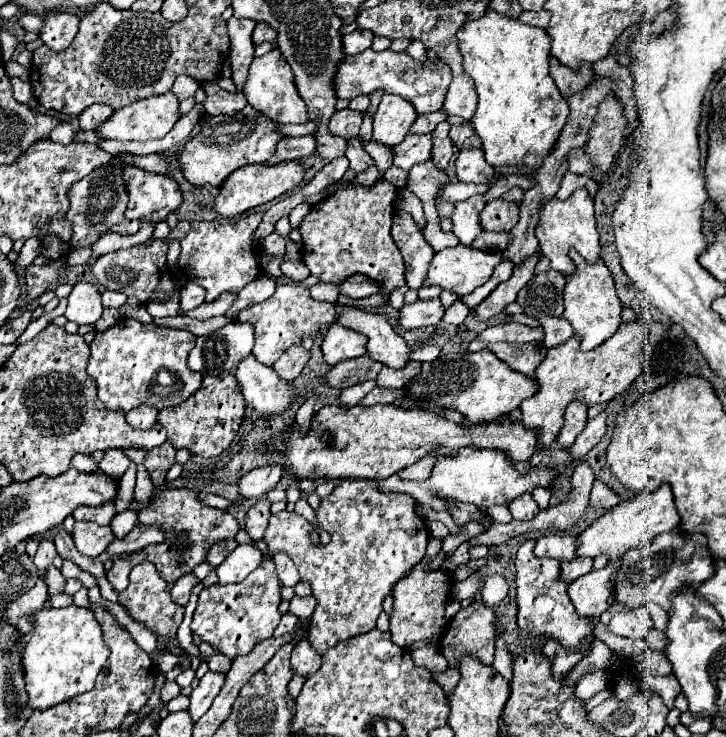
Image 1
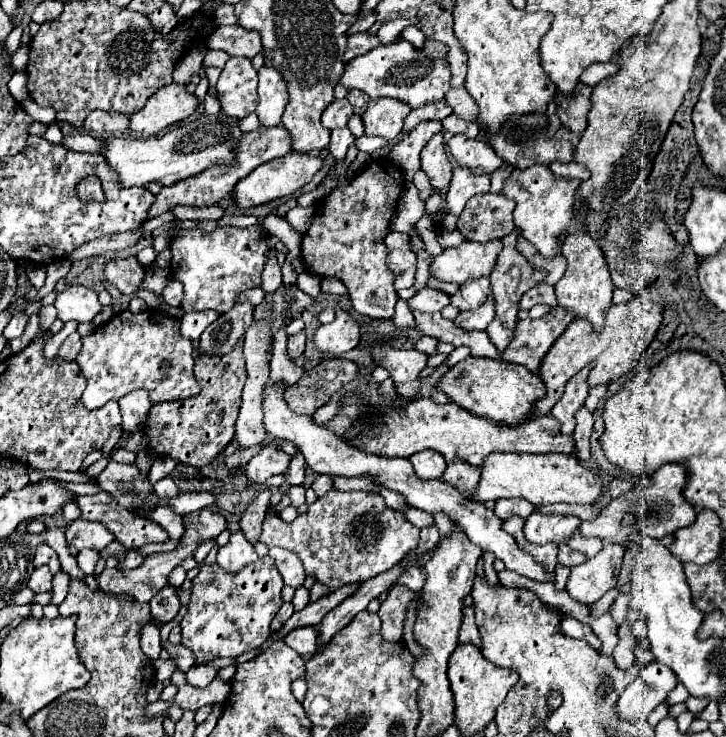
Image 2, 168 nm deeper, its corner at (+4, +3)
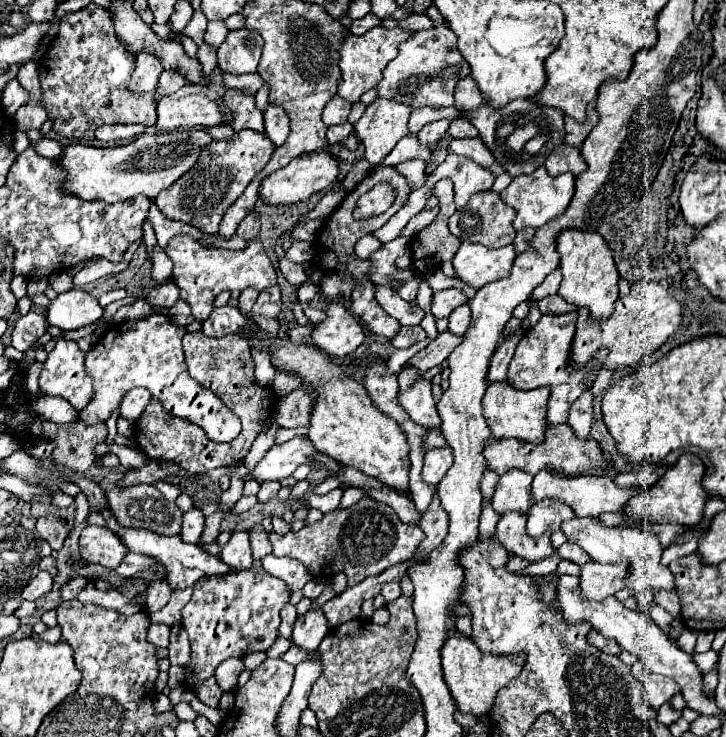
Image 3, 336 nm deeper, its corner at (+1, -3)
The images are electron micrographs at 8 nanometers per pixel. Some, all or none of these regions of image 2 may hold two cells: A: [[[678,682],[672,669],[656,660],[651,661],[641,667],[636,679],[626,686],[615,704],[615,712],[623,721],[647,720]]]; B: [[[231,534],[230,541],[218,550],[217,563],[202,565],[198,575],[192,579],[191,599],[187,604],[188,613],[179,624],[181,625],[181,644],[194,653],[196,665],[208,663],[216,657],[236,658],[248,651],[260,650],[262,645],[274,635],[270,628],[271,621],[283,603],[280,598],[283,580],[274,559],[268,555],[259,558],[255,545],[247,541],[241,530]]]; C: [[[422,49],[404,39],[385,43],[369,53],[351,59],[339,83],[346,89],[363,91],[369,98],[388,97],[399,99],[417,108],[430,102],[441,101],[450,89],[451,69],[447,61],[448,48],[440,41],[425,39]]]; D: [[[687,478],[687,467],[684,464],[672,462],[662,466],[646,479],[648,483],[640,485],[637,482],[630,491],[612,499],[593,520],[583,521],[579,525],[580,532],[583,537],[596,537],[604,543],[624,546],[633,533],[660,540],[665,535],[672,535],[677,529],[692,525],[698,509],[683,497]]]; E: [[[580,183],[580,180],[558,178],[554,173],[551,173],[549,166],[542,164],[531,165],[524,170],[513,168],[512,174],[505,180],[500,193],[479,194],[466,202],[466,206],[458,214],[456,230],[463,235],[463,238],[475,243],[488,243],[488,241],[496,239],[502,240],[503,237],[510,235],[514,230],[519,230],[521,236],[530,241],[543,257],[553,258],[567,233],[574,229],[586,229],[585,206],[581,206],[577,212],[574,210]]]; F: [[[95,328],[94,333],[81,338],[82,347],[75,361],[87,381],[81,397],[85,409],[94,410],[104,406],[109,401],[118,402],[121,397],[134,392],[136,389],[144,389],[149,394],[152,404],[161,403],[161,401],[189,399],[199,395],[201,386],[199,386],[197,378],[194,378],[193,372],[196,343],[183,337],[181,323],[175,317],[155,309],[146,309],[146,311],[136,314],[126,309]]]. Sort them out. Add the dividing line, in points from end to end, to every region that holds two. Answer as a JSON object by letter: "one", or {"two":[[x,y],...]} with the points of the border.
{"A":"one","B":{"two":[[259,558],[235,572],[227,571],[222,566],[216,564]]},"C":"one","D":"one","E":{"two":[[501,191],[514,202],[512,218],[517,229]]},"F":"one"}

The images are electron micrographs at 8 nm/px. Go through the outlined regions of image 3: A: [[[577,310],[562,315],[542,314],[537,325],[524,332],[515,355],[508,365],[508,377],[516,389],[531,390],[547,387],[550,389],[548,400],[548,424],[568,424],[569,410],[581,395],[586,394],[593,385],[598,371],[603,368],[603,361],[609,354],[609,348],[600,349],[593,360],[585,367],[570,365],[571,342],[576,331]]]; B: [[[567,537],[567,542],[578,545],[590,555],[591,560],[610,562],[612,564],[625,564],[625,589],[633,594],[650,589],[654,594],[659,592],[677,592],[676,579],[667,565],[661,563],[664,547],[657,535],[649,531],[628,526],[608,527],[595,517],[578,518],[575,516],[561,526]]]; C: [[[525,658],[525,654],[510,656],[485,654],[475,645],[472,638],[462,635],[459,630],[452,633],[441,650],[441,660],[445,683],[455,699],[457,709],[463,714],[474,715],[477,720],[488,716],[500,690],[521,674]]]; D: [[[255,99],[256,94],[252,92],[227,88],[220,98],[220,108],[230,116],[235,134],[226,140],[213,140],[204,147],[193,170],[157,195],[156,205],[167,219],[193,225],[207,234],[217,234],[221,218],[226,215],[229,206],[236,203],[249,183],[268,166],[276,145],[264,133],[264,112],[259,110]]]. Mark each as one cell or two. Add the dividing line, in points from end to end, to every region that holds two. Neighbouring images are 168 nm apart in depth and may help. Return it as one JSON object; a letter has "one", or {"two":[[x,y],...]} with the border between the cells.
{"A":"one","B":"one","C":"one","D":{"two":[[235,132],[244,128],[252,128],[263,132]]}}

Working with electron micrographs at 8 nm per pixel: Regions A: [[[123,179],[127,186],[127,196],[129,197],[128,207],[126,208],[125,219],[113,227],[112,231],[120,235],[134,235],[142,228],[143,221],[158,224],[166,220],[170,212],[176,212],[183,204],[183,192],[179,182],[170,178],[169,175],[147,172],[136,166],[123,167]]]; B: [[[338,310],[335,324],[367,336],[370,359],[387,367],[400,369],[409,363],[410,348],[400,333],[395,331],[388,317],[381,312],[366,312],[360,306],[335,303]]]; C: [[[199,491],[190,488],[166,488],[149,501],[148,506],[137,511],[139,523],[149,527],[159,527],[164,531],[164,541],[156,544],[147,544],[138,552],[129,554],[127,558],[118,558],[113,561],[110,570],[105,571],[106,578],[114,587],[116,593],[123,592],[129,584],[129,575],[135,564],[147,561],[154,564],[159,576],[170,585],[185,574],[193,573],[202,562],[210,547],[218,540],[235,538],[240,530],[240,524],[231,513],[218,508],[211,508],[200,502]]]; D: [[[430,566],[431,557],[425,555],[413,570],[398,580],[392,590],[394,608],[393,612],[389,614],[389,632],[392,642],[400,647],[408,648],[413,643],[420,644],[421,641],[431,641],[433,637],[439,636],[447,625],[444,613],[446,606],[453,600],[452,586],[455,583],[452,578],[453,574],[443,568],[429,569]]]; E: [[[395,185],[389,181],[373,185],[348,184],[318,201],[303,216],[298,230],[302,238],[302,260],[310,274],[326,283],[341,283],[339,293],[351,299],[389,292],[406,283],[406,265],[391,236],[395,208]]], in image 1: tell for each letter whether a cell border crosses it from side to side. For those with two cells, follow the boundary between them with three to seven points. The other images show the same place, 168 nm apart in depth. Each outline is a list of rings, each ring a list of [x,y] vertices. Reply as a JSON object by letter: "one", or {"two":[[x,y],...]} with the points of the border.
{"A":"one","B":"one","C":"one","D":"one","E":{"two":[[341,283],[352,273],[363,273],[379,286],[379,291]]}}

